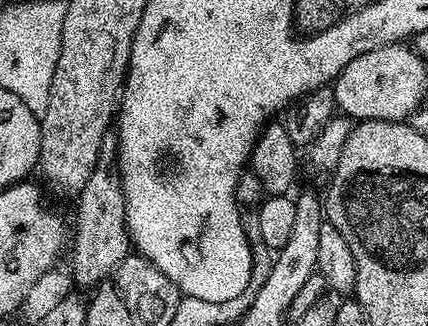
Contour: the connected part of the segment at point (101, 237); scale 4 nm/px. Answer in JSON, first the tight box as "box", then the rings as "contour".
{"box":[72,159,132,286],"contour":[[[103,159],[98,168],[88,178],[88,182],[77,193],[78,233],[73,233],[74,268],[72,280],[75,285],[97,286],[113,272],[118,263],[131,255],[132,241],[126,226],[126,199],[122,193],[122,181],[116,171],[113,159]]]}

